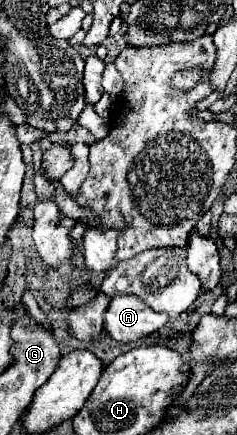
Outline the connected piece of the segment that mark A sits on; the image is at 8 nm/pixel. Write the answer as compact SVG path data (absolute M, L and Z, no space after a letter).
M136 295L112 297L104 317L104 329L110 333L112 339L120 343L138 341L158 331L166 323L168 323L168 317L164 313L152 311Z

